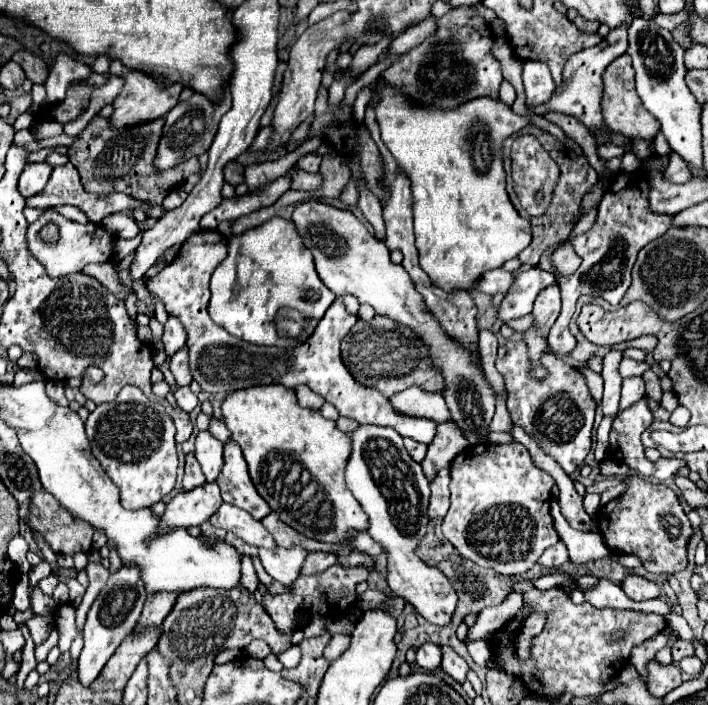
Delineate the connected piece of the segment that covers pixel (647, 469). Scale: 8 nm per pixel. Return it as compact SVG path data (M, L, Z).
M642 398L640 402L628 406L626 410L622 410L614 422L612 422L612 430L610 430L610 456L618 462L624 462L628 468L636 470L638 474L646 476L646 478L656 478L660 482L668 480L670 476L674 476L674 472L678 468L682 468L682 462L680 460L672 460L672 458L660 458L656 462L650 462L646 456L644 456L645 447L642 446L641 433L643 433L648 426L652 424L652 414L648 410L648 404L646 400Z

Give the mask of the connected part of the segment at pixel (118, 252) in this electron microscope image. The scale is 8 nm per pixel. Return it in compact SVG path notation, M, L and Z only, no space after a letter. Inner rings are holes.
M144 228L140 230L140 235L137 235L135 238L123 239L116 238L114 242L112 242L112 250L114 250L114 256L119 260L122 260L124 256L128 256L128 254L132 254L139 246L142 240L142 234L144 234Z

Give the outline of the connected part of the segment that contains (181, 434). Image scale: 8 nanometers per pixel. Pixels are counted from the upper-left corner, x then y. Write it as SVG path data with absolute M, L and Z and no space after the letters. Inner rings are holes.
M162 400L162 404L166 406L166 412L172 416L172 420L174 420L174 424L176 424L176 442L178 444L182 444L184 440L188 440L190 436L192 436L192 432L194 432L194 424L192 424L192 420L190 420L190 416L186 414L186 412L178 412L176 408L172 408L166 400Z

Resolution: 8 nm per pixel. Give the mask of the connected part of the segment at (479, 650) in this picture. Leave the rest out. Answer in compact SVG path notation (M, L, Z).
M468 640L466 646L468 646L468 652L474 658L474 662L484 668L488 662L488 656L492 656L492 652L488 652L488 642L486 640L476 640L476 642Z

